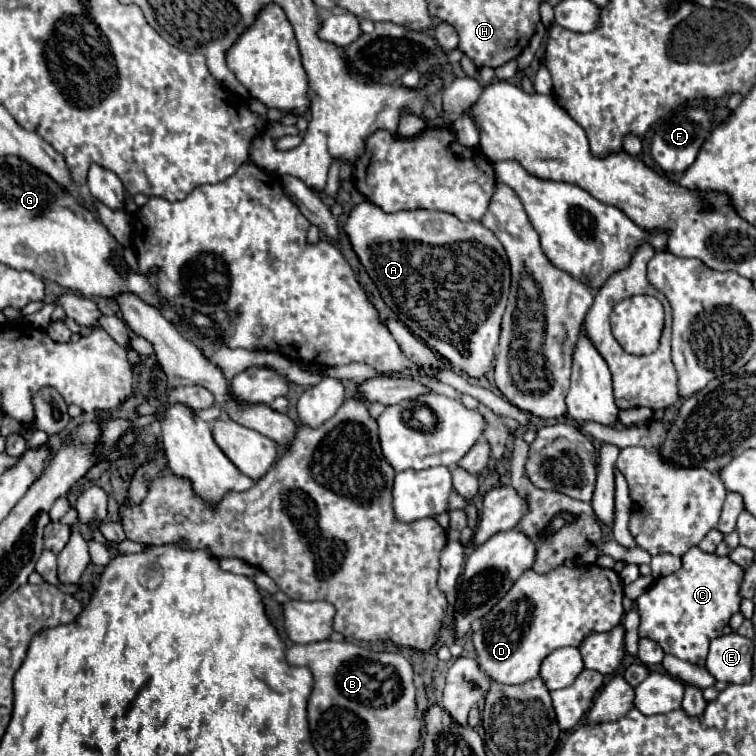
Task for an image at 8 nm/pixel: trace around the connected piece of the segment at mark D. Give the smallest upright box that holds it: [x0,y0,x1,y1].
[472,565,622,685]

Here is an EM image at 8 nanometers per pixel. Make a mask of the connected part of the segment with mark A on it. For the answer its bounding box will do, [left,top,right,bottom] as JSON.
[344,201,510,379]

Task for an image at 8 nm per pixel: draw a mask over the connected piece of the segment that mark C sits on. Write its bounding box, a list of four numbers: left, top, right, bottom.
[638,547,744,665]

